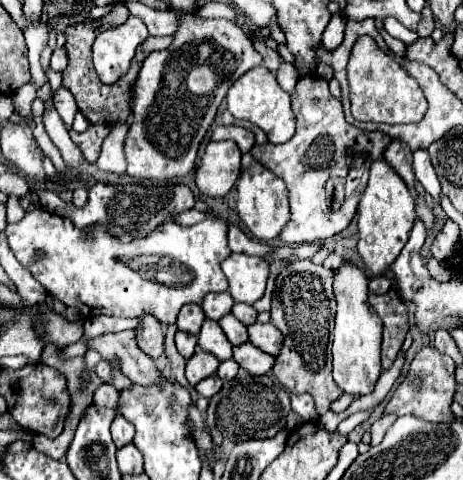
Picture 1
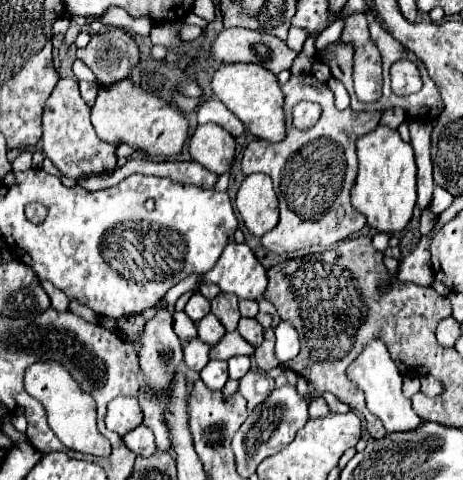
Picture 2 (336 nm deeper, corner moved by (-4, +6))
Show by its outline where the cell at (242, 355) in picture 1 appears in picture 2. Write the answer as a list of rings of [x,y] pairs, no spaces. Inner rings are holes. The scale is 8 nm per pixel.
[[[238,331],[226,333],[212,349],[210,349],[210,359],[220,359],[220,361],[228,361],[234,355],[252,355],[254,347],[248,345],[242,335]]]

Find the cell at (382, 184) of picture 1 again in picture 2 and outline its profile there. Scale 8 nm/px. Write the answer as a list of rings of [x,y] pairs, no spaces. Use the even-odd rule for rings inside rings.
[[[378,125],[370,133],[358,137],[356,151],[360,169],[352,189],[352,205],[366,213],[368,225],[372,229],[400,233],[408,225],[416,205],[416,163],[412,145],[404,143],[398,131],[386,125]]]

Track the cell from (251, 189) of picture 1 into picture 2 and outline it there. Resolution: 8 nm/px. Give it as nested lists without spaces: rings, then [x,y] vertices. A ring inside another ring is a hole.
[[[264,173],[248,175],[236,195],[236,209],[246,229],[262,237],[278,223],[278,199],[272,187],[272,179]]]

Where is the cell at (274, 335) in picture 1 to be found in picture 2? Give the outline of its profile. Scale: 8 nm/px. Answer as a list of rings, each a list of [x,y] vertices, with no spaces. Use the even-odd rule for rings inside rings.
[[[242,317],[240,319],[240,323],[238,323],[238,333],[250,343],[250,345],[260,345],[262,343],[262,333],[264,333],[264,329],[262,329],[262,325],[256,321],[256,319],[246,319],[246,317]]]

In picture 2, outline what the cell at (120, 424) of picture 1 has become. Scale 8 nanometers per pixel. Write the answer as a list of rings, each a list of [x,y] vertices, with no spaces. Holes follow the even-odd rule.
[[[116,397],[106,411],[106,429],[124,437],[128,431],[142,423],[142,409],[136,397]]]

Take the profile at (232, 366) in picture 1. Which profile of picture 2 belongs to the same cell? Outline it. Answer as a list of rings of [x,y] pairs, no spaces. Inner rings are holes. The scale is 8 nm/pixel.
[[[232,357],[228,361],[228,367],[230,367],[230,377],[232,379],[240,379],[248,373],[250,369],[250,359],[248,357]]]

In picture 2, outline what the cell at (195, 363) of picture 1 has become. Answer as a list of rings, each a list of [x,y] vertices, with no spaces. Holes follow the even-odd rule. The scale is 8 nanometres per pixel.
[[[198,337],[192,339],[188,345],[184,345],[184,363],[186,363],[186,367],[194,369],[194,371],[202,371],[208,363],[208,353],[210,353],[210,345],[200,341]]]

